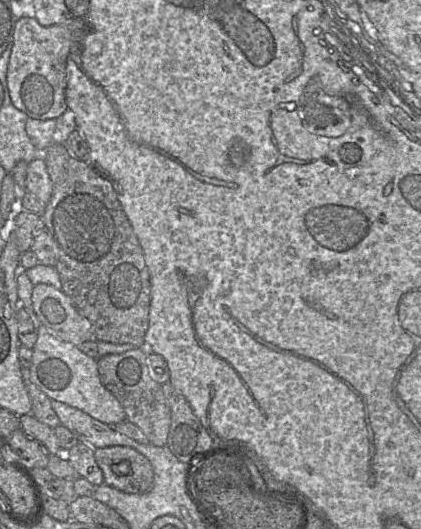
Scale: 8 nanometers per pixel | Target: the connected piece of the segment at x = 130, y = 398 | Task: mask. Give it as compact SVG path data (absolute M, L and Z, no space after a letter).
M133 348L122 354L109 354L103 357L99 357L97 359L98 372L99 372L101 383L118 400L118 402L122 406L126 414L126 420L138 426L143 431L143 433L147 436L150 444L155 445L155 446L164 446L164 445L167 445L167 439L168 439L168 434L169 434L170 424L171 424L171 411L167 403L167 400L164 397L161 384L157 383L150 375L150 369L148 366L148 354L149 353L153 353L153 352L149 352L149 350L147 350L146 348Z

